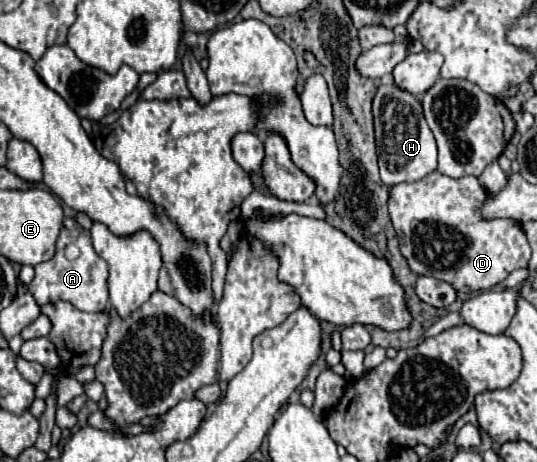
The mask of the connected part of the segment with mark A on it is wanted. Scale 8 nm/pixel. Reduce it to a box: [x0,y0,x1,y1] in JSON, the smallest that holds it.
[28,219,108,313]

